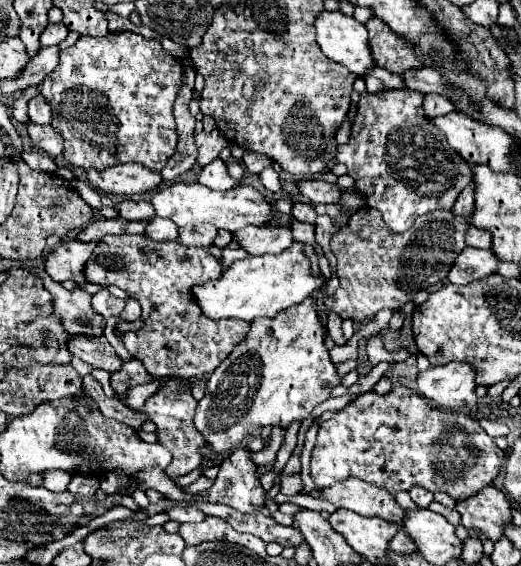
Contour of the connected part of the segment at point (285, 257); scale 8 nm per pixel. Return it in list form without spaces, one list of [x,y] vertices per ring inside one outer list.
[[[293,243],[279,255],[261,255],[261,257],[245,257],[235,261],[231,267],[223,271],[223,277],[217,281],[209,281],[193,289],[193,295],[209,319],[225,319],[237,317],[245,321],[253,321],[255,317],[273,319],[277,313],[299,305],[307,299],[315,289],[325,285],[323,275],[313,275],[311,261],[305,255],[301,243]]]

